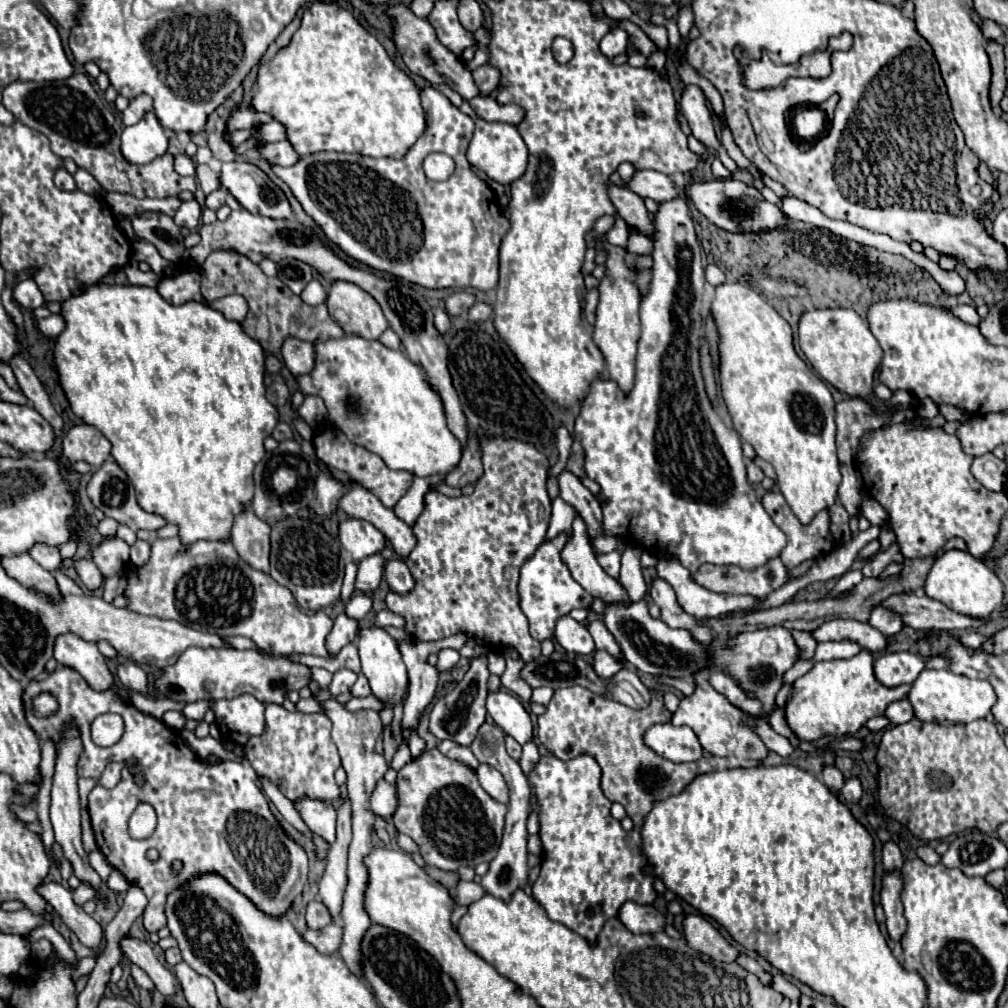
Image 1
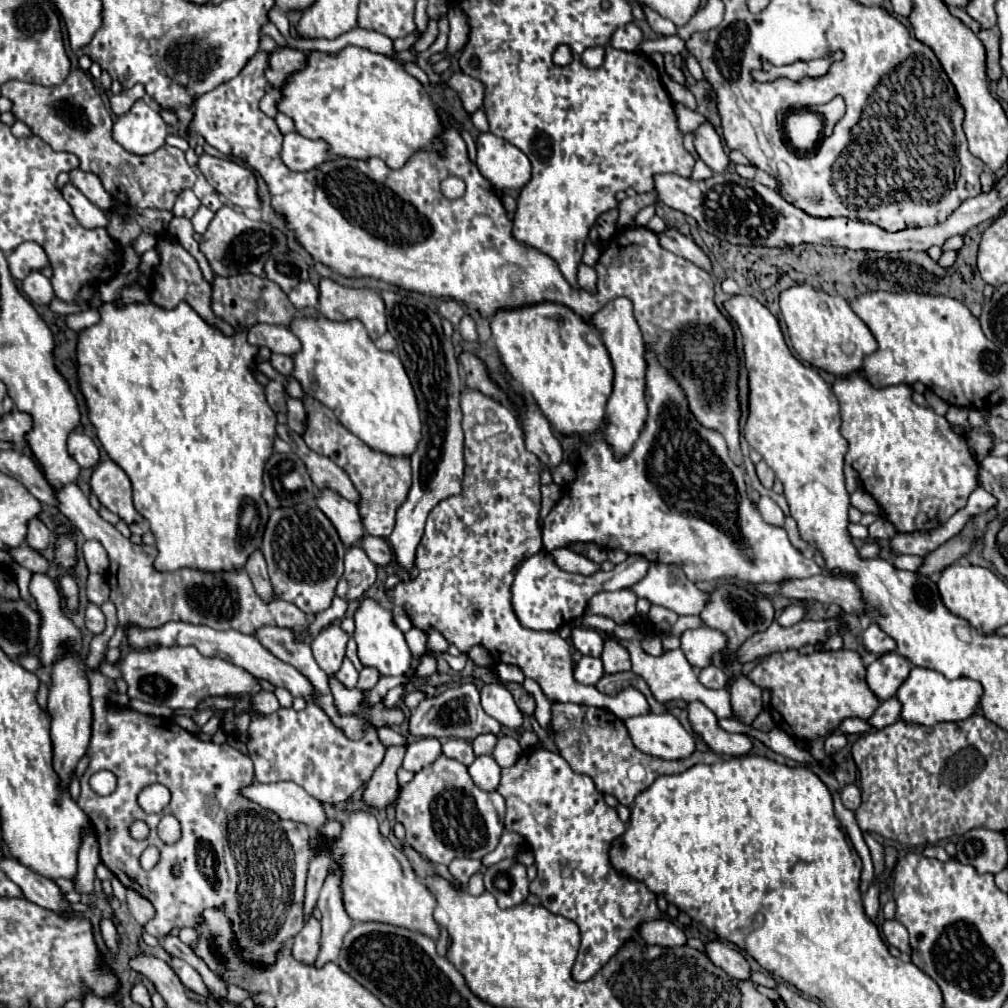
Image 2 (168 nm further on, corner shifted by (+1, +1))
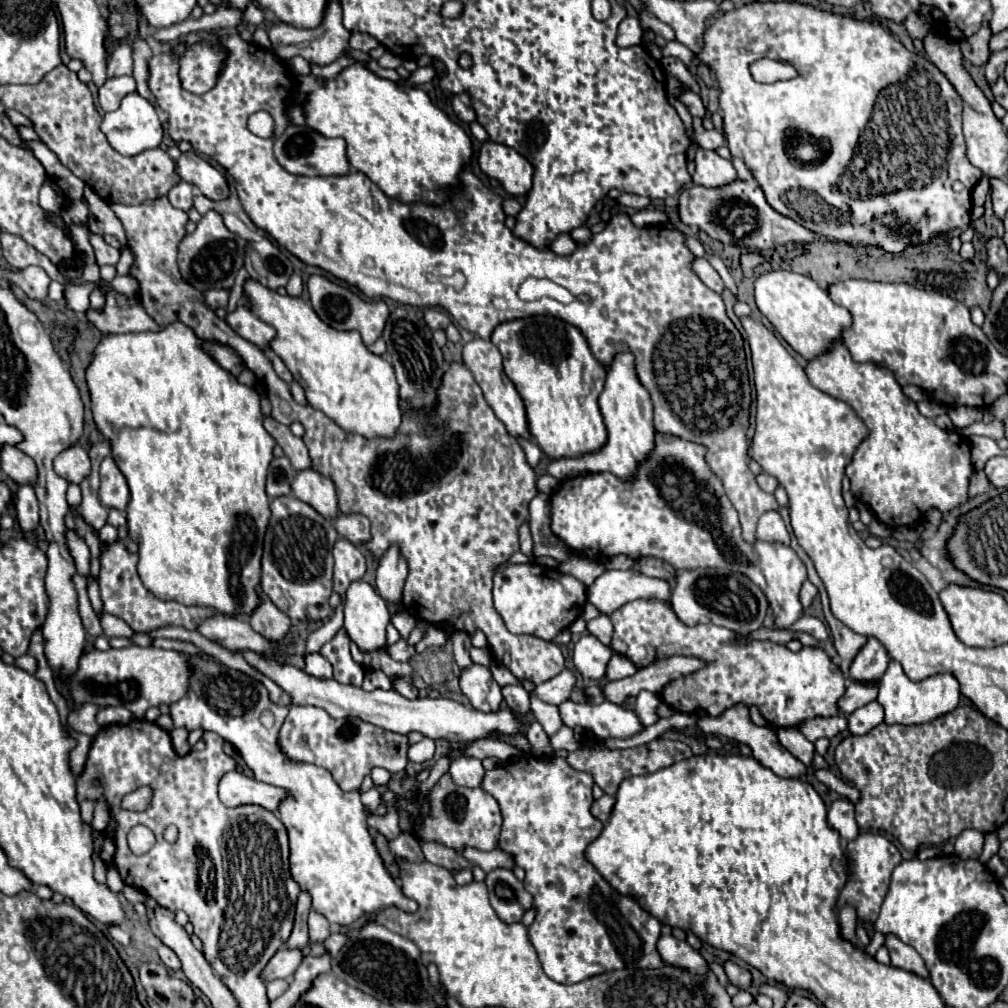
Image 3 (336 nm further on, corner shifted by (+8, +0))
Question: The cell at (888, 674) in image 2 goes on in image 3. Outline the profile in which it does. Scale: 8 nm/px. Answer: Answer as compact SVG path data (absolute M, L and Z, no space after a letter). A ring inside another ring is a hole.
M848 680L846 684L846 694L840 698L840 710L844 714L854 712L862 706L866 706L868 702L876 700L878 696L878 682L876 684L860 684L856 680Z

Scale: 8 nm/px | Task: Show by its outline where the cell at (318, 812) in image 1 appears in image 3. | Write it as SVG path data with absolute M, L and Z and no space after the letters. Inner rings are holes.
M236 770L222 776L218 792L220 792L220 800L228 808L236 808L242 804L256 804L270 812L278 812L280 802L290 796L288 790L284 788L258 782Z

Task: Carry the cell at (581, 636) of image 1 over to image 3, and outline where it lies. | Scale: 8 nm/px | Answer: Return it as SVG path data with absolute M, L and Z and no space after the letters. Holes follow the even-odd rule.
M584 634L580 636L580 640L574 646L574 666L576 670L584 676L584 678L604 678L606 672L606 664L612 656L612 650L608 646L604 646L596 636L592 634Z

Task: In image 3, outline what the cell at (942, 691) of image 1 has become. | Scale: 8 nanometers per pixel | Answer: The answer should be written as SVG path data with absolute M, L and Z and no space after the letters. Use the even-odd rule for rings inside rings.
M892 660L888 666L888 672L884 672L880 680L880 692L876 700L884 706L886 724L894 724L894 722L904 724L904 726L924 724L952 712L960 704L960 684L952 674L940 674L940 676L930 676L920 682L912 682L904 674L902 666L896 660Z

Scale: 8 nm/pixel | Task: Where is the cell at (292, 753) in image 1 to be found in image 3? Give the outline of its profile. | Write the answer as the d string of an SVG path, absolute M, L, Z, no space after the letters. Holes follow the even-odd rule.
M290 706L290 714L286 716L278 732L278 746L282 754L288 758L288 762L292 764L310 762L320 768L326 768L344 792L358 790L362 780L376 766L396 774L404 770L408 764L406 736L384 732L374 724L368 724L362 720L352 720L352 718L332 720L322 708L316 708L316 706Z

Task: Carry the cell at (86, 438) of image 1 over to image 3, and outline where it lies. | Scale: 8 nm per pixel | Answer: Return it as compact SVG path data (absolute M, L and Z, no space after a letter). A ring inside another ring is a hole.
M74 444L54 460L54 470L68 482L80 484L90 472L90 456L82 446Z

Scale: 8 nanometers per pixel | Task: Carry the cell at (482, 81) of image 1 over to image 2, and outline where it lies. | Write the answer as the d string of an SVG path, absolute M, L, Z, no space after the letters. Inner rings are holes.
M457 71L453 73L449 79L447 79L447 85L453 87L463 103L463 109L473 115L481 105L483 105L483 93L485 93L485 87L481 81Z

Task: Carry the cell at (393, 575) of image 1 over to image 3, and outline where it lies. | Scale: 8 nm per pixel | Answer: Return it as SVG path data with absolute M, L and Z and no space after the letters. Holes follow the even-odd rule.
M338 514L338 518L334 520L334 526L338 530L338 536L350 540L356 546L366 546L366 542L370 540L370 522L366 516Z

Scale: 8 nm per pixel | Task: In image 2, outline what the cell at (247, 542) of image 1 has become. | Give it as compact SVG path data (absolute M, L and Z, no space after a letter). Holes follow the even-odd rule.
M255 551L255 553L249 557L249 561L247 561L247 565L245 565L245 571L247 571L249 579L253 581L253 587L255 587L255 591L259 593L259 597L269 603L269 601L275 597L275 593L273 593L273 587L271 587L271 583L269 583L267 565L265 565L265 559L263 559L263 553L261 553L261 551Z

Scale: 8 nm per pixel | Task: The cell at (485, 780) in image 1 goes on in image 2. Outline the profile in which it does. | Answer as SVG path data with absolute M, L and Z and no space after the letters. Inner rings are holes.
M479 755L469 767L467 767L473 783L483 789L483 791L495 791L499 785L499 775L501 767L495 763L493 757L489 755Z

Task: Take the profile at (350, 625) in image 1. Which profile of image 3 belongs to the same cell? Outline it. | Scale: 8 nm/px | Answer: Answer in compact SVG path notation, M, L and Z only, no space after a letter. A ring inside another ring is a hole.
M310 652L306 654L306 668L308 674L320 676L320 678L332 678L332 664L320 654L320 652Z

